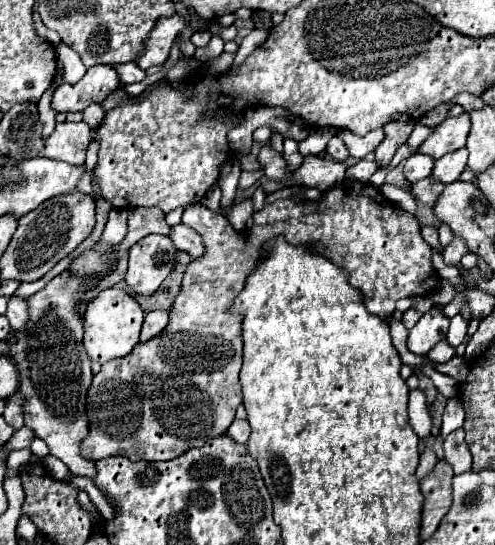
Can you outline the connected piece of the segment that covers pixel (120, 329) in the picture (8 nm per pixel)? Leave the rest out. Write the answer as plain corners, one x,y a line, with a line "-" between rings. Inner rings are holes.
115,287
99,291
99,295
91,303
87,303
85,315
83,315
83,329
85,329
83,345
87,355
97,363
107,363
109,359
129,355
131,349
139,343
143,317
145,313
133,295

